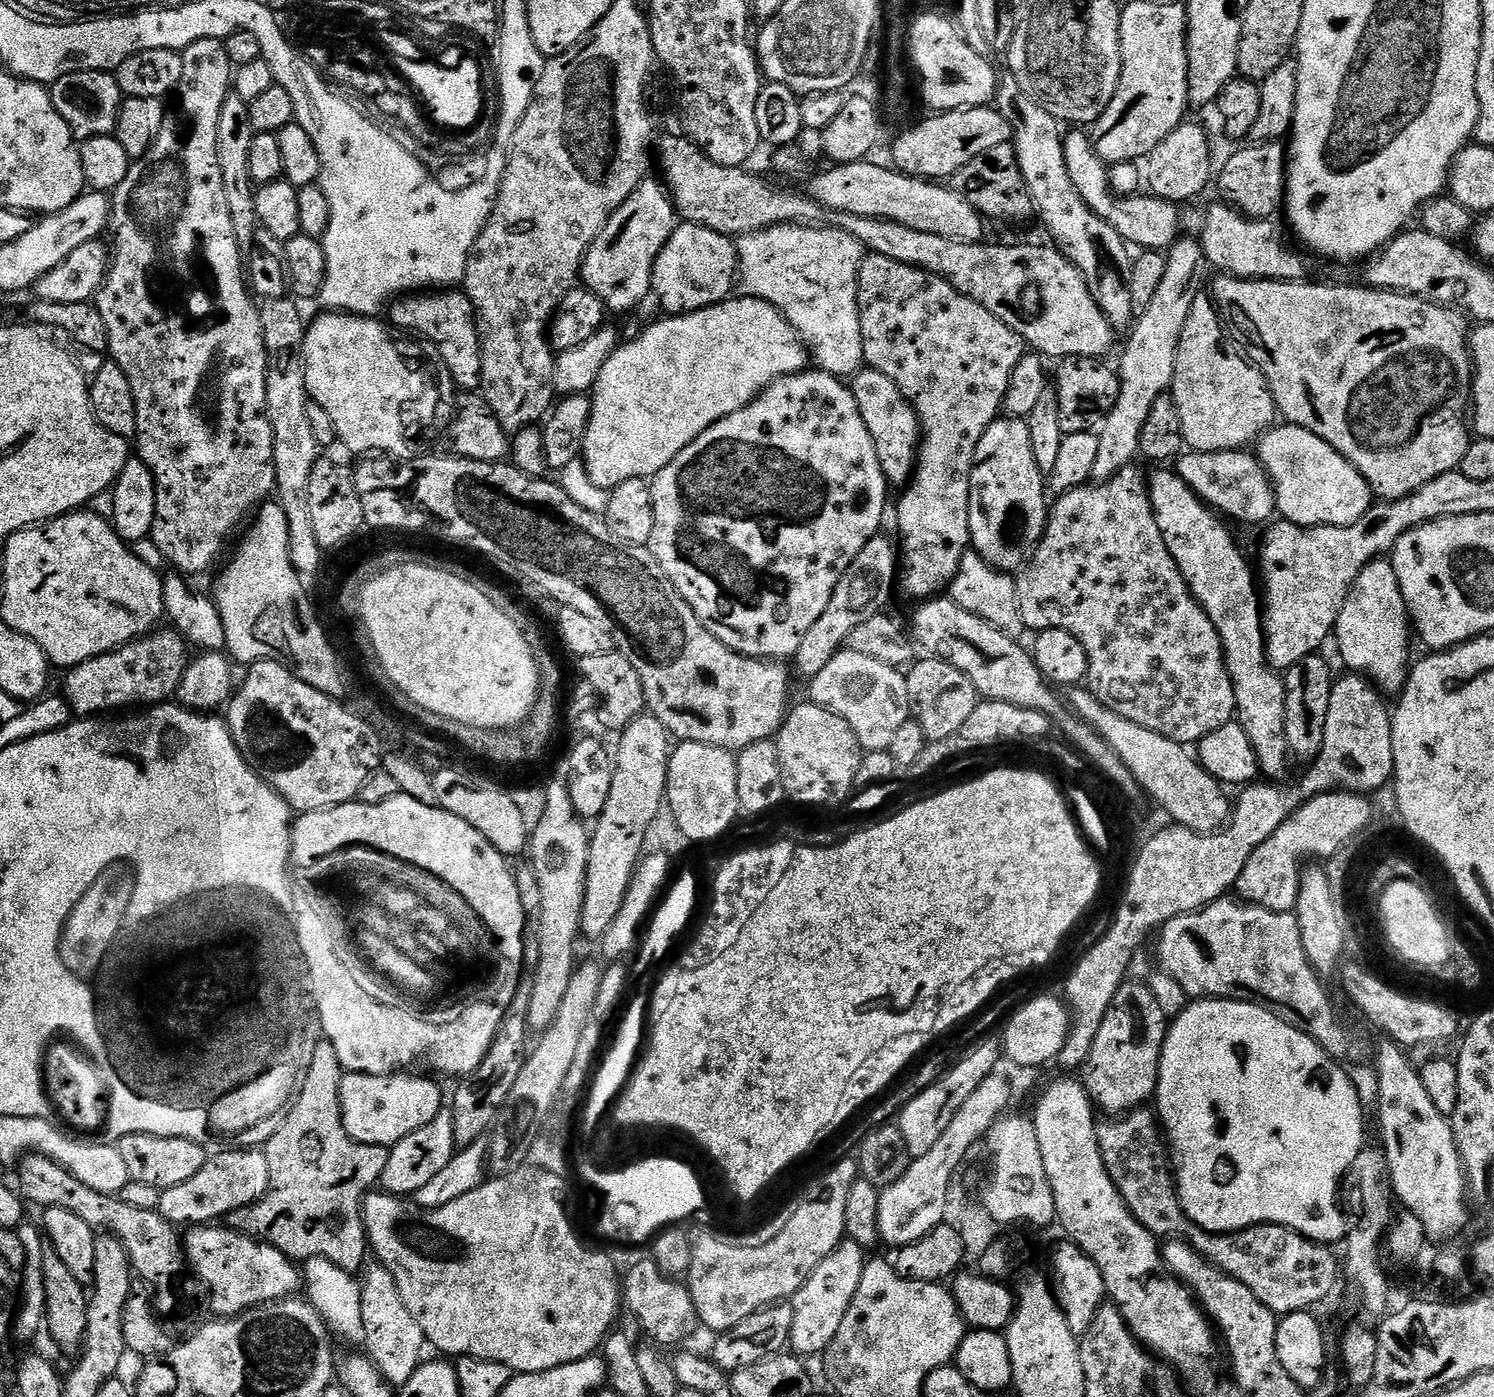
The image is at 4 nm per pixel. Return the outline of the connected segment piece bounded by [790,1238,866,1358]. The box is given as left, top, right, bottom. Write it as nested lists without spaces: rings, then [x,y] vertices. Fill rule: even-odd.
[[[846,1238],[796,1291],[790,1301],[792,1310],[790,1348],[795,1355],[809,1358],[808,1356],[819,1357],[827,1352],[838,1334],[838,1326],[842,1326],[842,1318],[846,1318],[846,1310],[850,1310],[850,1302],[854,1302],[854,1294],[862,1282],[865,1263],[866,1256],[862,1249],[853,1240]]]

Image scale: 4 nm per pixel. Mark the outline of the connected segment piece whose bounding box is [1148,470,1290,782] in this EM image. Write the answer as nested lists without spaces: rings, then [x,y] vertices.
[[[1156,470],[1150,476],[1148,497],[1152,503],[1154,522],[1158,522],[1158,530],[1162,534],[1162,542],[1166,542],[1166,550],[1170,550],[1170,558],[1184,579],[1184,587],[1192,593],[1193,599],[1201,610],[1210,618],[1214,630],[1224,647],[1224,664],[1230,674],[1230,682],[1236,699],[1235,719],[1240,729],[1250,738],[1250,746],[1254,746],[1256,767],[1261,777],[1276,782],[1288,768],[1290,753],[1286,742],[1286,694],[1284,680],[1281,679],[1268,662],[1268,651],[1264,648],[1264,621],[1262,619],[1262,600],[1258,595],[1258,584],[1252,581],[1254,568],[1248,565],[1246,557],[1240,553],[1238,545],[1232,541],[1232,536],[1219,524],[1221,521],[1206,507],[1204,501],[1192,493],[1190,486],[1172,470]]]

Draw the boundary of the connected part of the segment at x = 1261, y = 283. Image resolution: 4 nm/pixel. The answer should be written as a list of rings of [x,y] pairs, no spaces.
[[[1223,274],[1215,278],[1217,280],[1212,284],[1210,295],[1216,309],[1220,311],[1220,321],[1228,330],[1232,330],[1236,324],[1236,336],[1241,344],[1239,347],[1243,355],[1255,364],[1264,376],[1268,388],[1272,391],[1277,413],[1283,419],[1285,416],[1289,425],[1312,432],[1326,441],[1338,454],[1342,454],[1342,458],[1346,458],[1364,475],[1364,481],[1372,487],[1373,493],[1381,501],[1406,498],[1412,492],[1418,491],[1423,484],[1429,484],[1434,478],[1459,469],[1470,443],[1470,405],[1473,403],[1474,373],[1470,340],[1466,332],[1464,336],[1466,320],[1463,315],[1432,306],[1427,309],[1429,312],[1416,312],[1412,316],[1413,297],[1405,296],[1402,292],[1386,292],[1367,286],[1331,288],[1328,284],[1308,284],[1309,282],[1291,280],[1239,280],[1237,276]]]

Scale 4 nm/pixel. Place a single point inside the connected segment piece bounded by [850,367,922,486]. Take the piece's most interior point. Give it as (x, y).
(893, 424)

